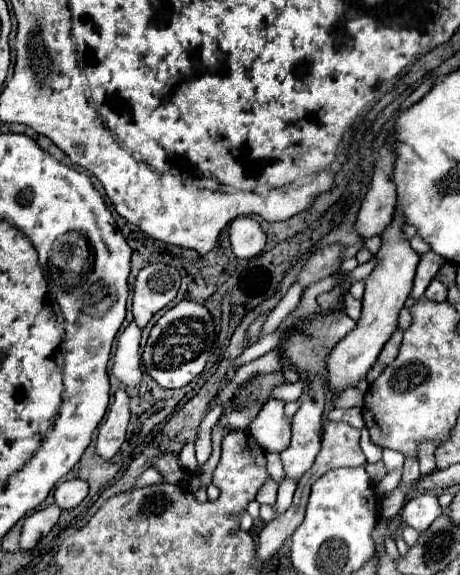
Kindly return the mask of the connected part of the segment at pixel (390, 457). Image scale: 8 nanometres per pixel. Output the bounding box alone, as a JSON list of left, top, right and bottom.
[382,449,404,471]

